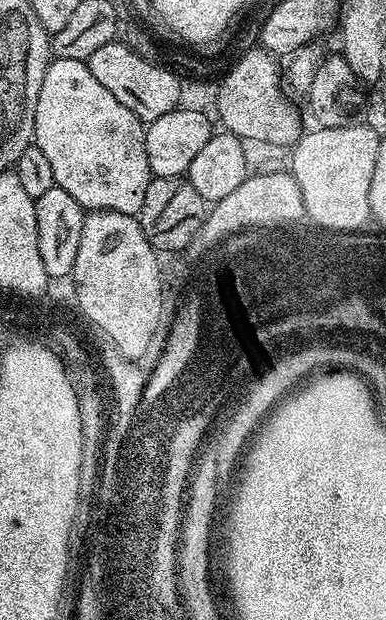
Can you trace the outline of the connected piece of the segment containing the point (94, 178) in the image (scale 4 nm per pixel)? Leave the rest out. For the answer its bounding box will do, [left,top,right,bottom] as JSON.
[34,58,151,216]

